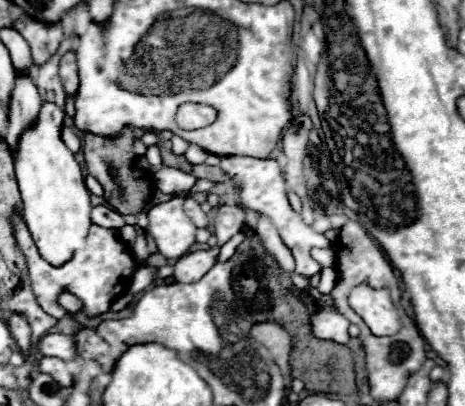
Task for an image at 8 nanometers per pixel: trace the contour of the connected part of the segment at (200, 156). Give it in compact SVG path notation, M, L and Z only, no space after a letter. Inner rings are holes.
M188 145L186 153L184 153L186 161L192 163L192 165L200 165L200 163L204 163L204 161L206 161L206 155L208 155L208 153L206 153L202 147L198 147L198 145Z

